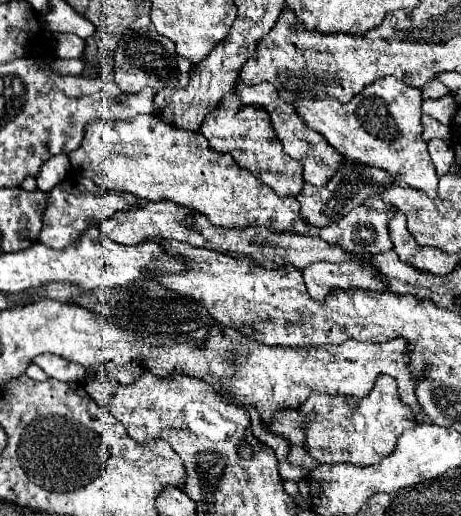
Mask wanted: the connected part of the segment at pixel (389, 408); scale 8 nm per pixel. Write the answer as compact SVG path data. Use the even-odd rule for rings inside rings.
M381 376L375 382L375 388L365 398L343 398L343 396L329 396L329 394L311 394L301 404L301 414L307 418L307 452L317 458L321 464L359 464L359 466L371 466L381 462L385 456L389 456L395 450L397 438L407 430L417 426L415 414L399 400L397 384L389 376Z

